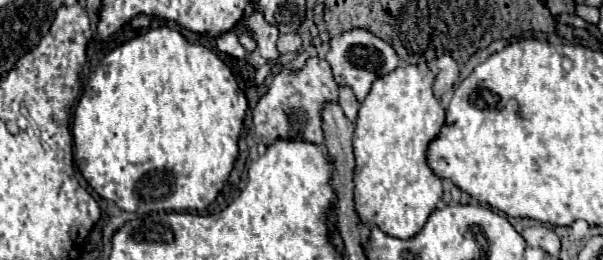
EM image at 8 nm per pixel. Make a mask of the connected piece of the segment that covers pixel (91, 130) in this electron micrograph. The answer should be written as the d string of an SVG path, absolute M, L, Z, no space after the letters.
M154 28L108 52L92 72L74 112L74 160L86 182L120 210L182 212L212 204L238 156L246 96L216 52L188 42L174 28Z

